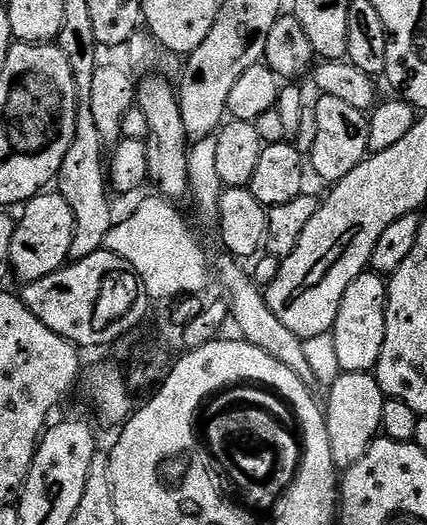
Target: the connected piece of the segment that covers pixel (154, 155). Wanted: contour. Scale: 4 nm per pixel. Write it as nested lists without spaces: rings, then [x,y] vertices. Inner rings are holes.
[[[146,77],[143,81],[139,80],[136,85],[136,107],[144,111],[144,116],[148,119],[148,135],[145,142],[150,168],[149,180],[158,184],[157,192],[161,196],[175,203],[181,202],[181,197],[185,198],[190,192],[190,145],[175,86],[170,86],[170,81],[166,77]]]

